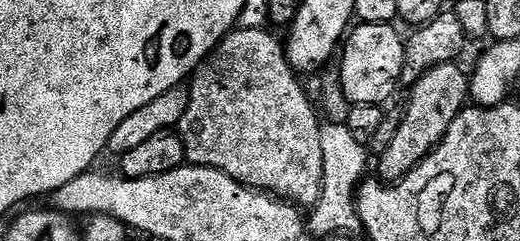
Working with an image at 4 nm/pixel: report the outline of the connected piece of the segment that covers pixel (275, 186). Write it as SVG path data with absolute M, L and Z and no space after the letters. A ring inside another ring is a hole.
M265 28L261 29L239 29L227 33L225 39L218 44L212 52L209 53L206 60L194 70L192 80L189 82L190 102L188 111L184 111L184 119L176 127L177 132L184 143L184 151L189 164L202 166L204 168L215 168L224 175L239 181L241 185L246 185L255 191L271 194L291 205L299 207L317 206L318 201L322 198L322 184L324 183L324 150L320 148L320 131L323 122L320 120L319 110L315 102L306 98L306 93L302 90L299 74L294 72L294 68L288 63L286 50L283 42L278 41L272 34L266 33Z

